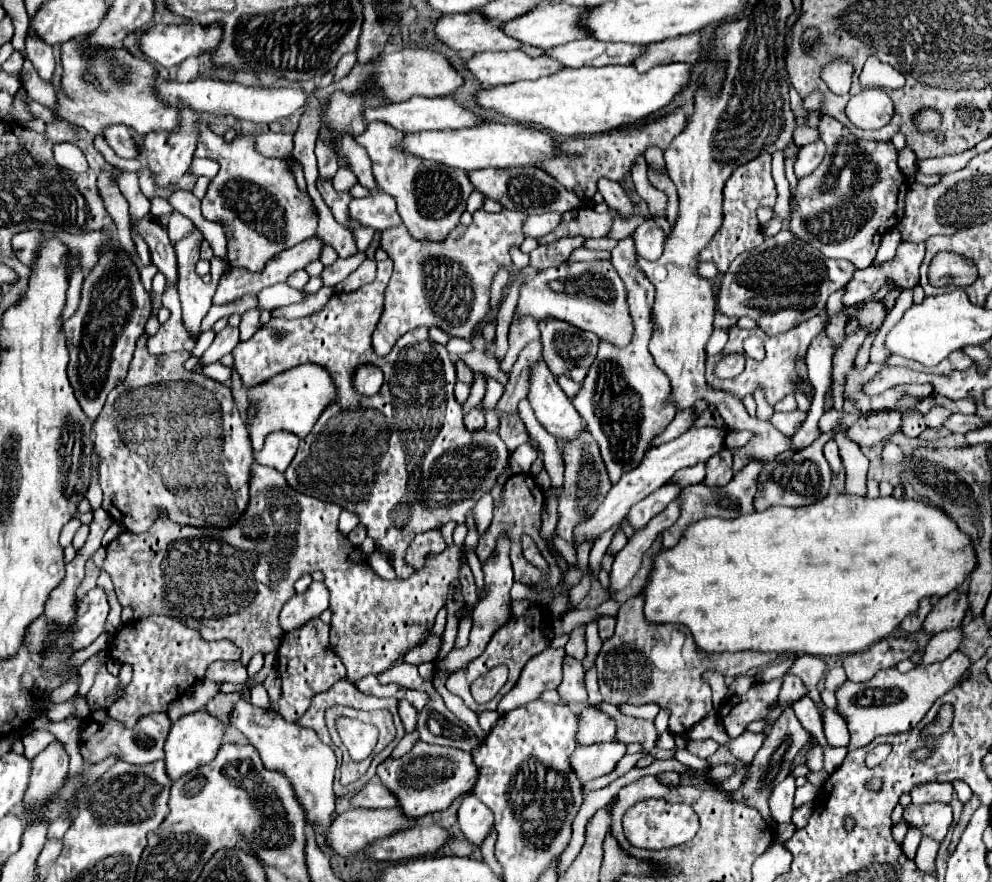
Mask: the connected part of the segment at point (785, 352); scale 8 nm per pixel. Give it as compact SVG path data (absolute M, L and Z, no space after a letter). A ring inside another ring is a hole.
M823 312L823 314L819 314L819 316L815 316L815 318L807 320L807 322L801 322L793 332L785 332L781 336L765 336L765 332L761 332L759 328L749 330L747 334L755 334L755 336L759 336L763 340L763 344L765 344L765 358L763 360L753 360L753 358L747 356L747 366L745 366L745 370L737 378L733 378L733 380L719 380L715 376L715 366L717 366L717 360L721 358L721 354L711 356L711 358L707 358L707 380L709 380L709 384L713 384L713 388L717 388L717 390L729 390L729 392L733 392L739 398L751 394L757 386L761 386L765 390L765 398L767 398L767 402L771 406L777 404L787 394L797 394L797 390L801 394L809 396L813 392L813 386L809 386L799 376L797 364L803 360L803 356L805 356L811 340L825 330L827 322L829 322L829 314Z

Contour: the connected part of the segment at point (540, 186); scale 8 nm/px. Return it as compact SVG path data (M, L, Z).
M483 168L477 172L469 172L469 180L479 190L491 200L501 202L509 210L517 212L569 212L573 208L579 208L583 200L575 194L569 192L563 184L559 184L551 174L547 174L541 168Z

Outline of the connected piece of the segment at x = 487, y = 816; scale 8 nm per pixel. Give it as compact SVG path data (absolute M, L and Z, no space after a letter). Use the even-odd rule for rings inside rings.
M467 794L467 798L463 798L457 816L459 816L459 826L463 834L475 846L481 846L495 826L493 812L489 812L489 808L481 804L481 800L473 798L473 794Z

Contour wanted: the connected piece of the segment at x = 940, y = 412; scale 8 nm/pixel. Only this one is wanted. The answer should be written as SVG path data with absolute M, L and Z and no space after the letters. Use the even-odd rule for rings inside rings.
M935 406L931 408L927 414L925 414L925 424L929 428L941 428L941 424L945 422L945 418L949 418L949 410L947 408L941 408L941 406Z

